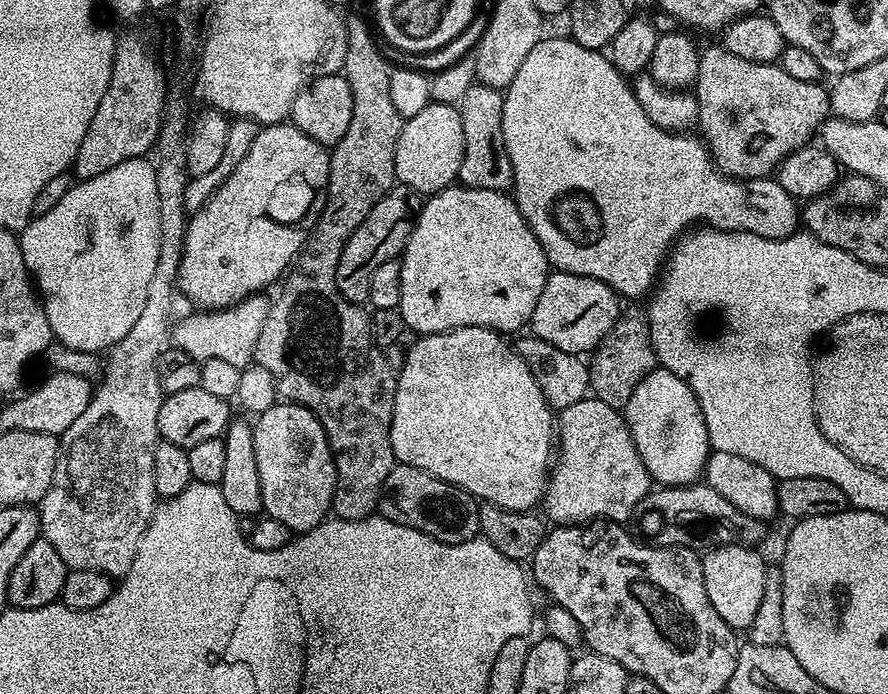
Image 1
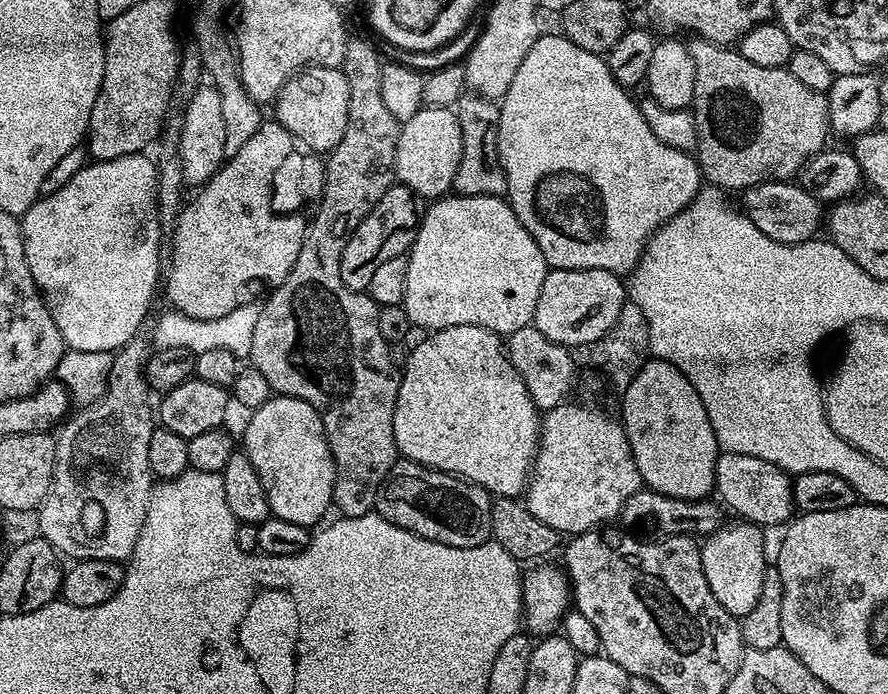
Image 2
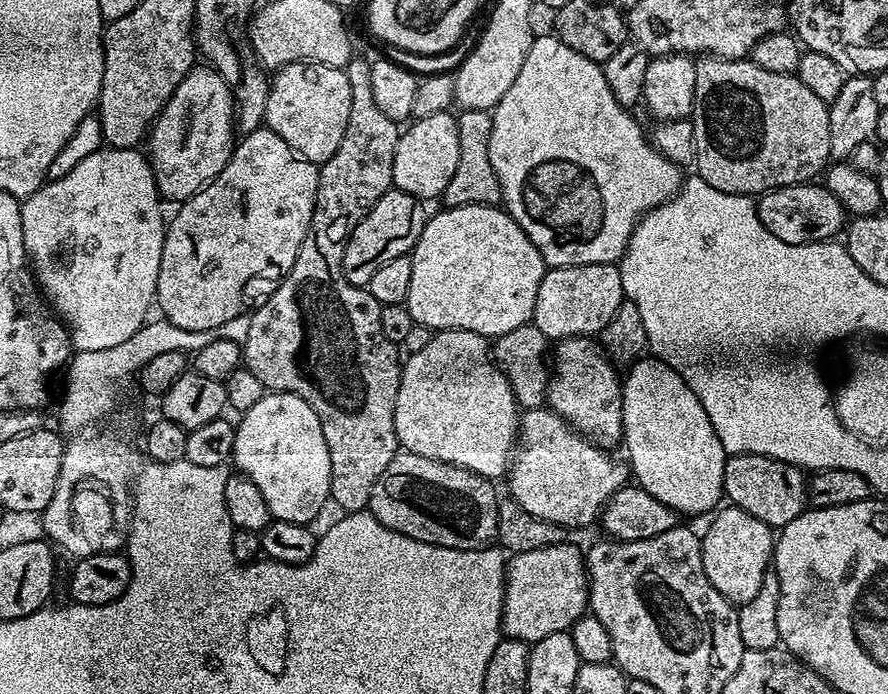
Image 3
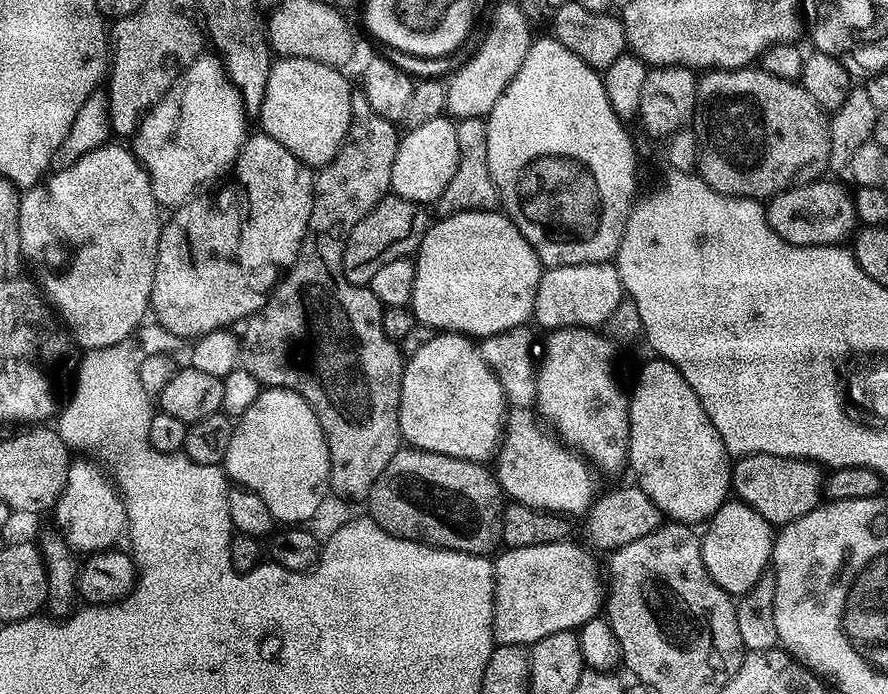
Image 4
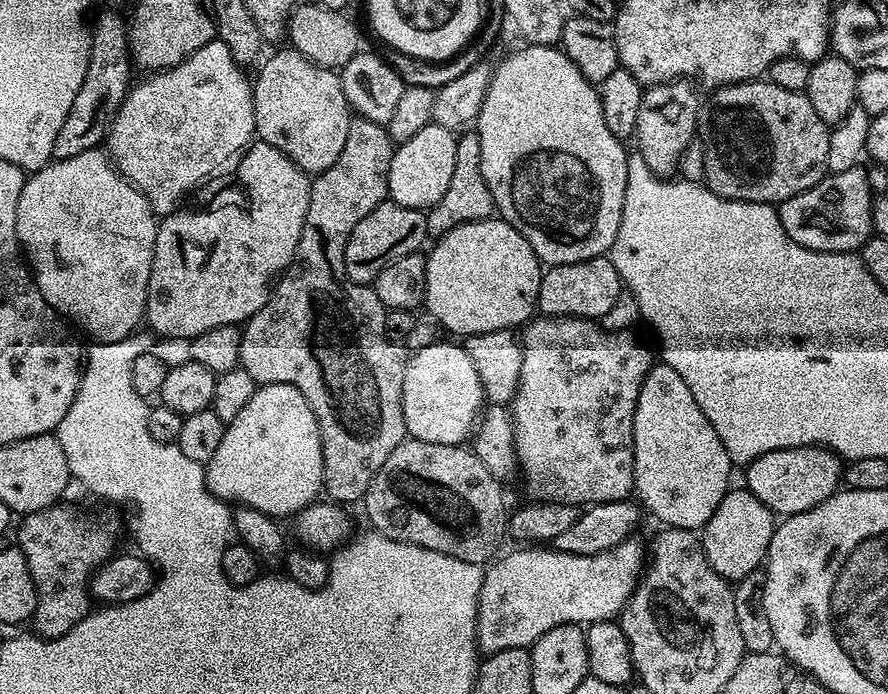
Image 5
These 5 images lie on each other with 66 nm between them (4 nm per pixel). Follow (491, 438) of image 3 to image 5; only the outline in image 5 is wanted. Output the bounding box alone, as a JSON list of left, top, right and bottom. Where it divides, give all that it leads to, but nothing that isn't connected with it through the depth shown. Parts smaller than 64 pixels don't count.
[402,342,485,445]

